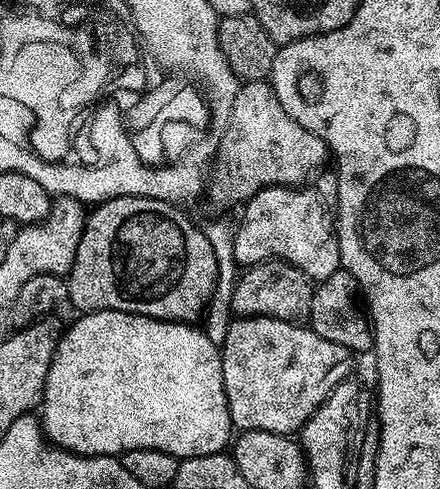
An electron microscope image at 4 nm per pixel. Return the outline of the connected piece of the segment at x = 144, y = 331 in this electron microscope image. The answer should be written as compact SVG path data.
M86 312L76 319L80 320L74 321L72 325L69 323L64 335L61 336L54 358L50 362L50 374L44 383L42 427L44 435L53 444L78 456L115 456L117 458L130 450L162 450L171 456L183 458L223 452L229 447L234 436L234 425L226 402L220 361L221 349L214 342L210 342L210 338L206 338L203 327L192 322L155 320L149 316L135 316L129 312Z

